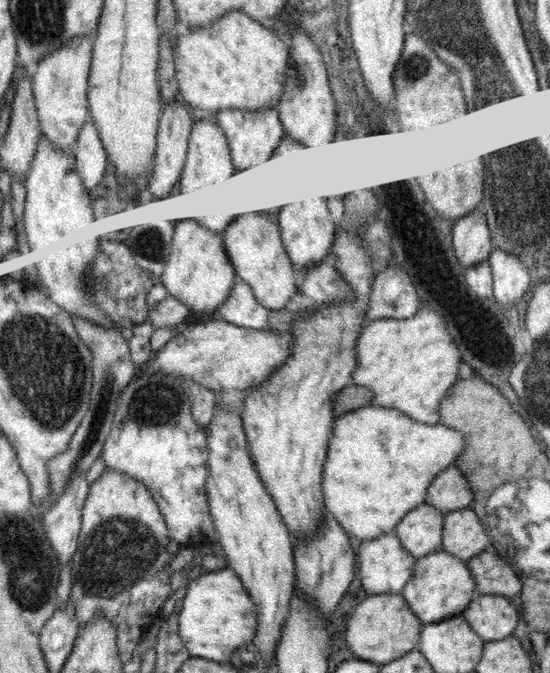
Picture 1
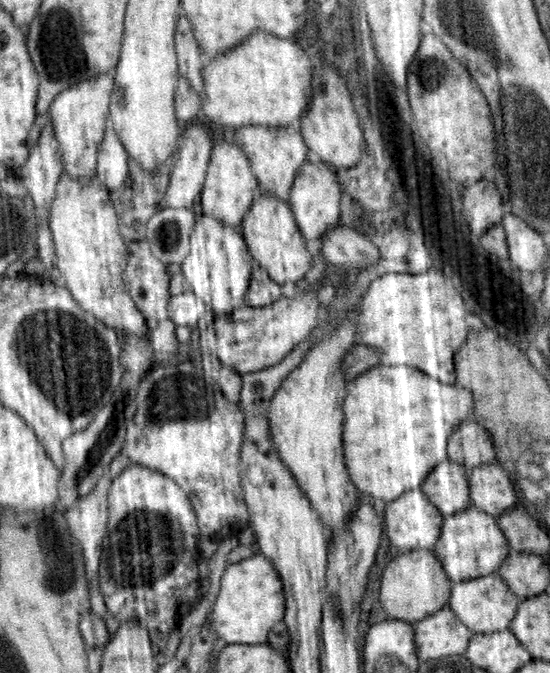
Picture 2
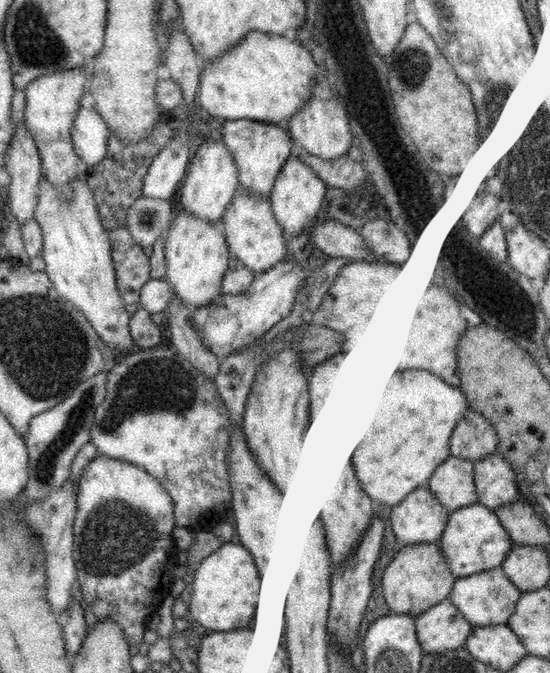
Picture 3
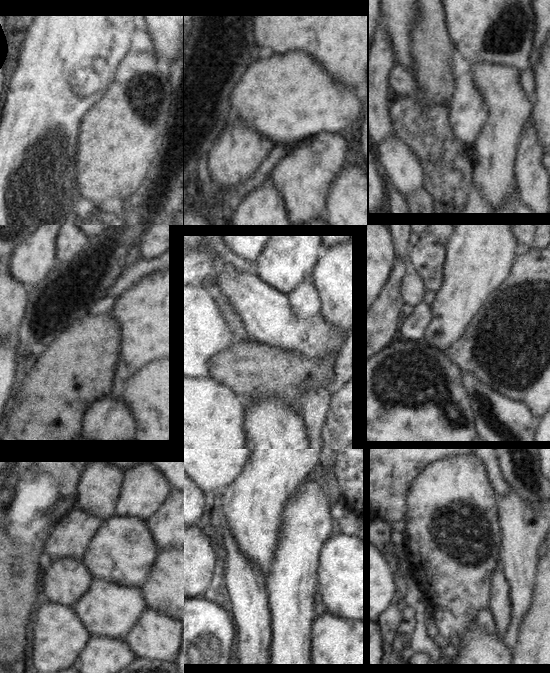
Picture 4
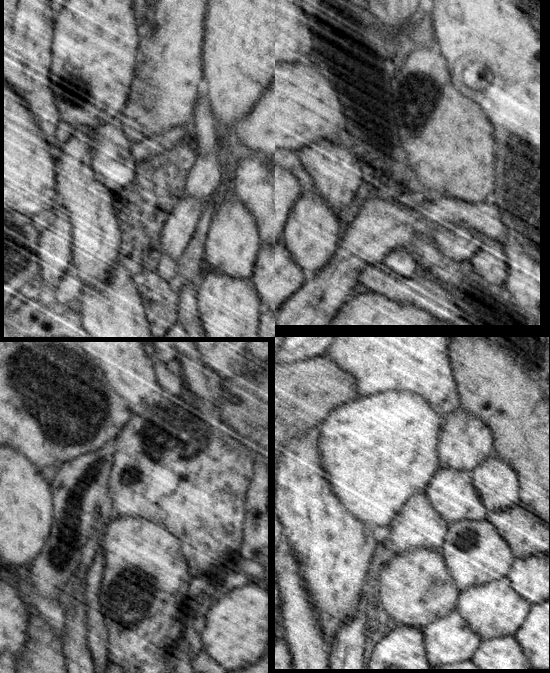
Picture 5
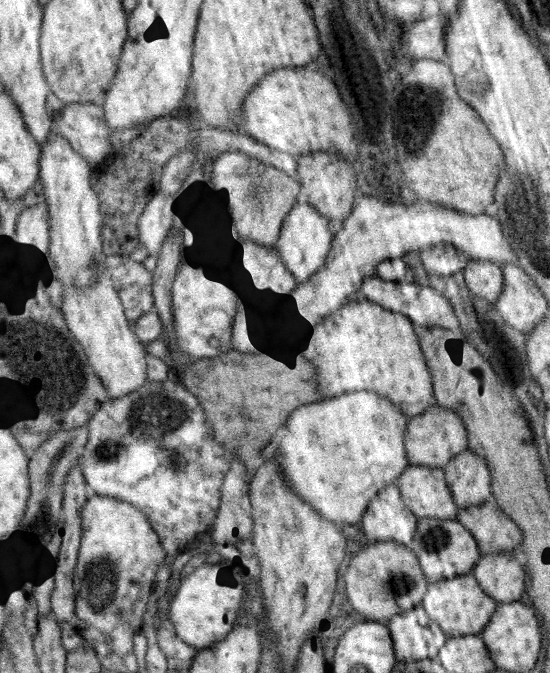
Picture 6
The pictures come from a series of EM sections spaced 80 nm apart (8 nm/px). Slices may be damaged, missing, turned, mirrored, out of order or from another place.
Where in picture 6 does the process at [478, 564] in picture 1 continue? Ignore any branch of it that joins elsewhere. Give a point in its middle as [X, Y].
[494, 531]

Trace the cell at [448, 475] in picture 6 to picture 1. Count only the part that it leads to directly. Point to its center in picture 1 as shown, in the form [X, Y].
[462, 535]

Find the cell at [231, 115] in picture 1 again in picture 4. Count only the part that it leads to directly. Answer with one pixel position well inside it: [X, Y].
[303, 175]

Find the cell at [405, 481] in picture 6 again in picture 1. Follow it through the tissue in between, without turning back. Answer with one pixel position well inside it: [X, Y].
[419, 532]

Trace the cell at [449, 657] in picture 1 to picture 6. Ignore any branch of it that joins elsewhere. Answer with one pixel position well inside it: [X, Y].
[458, 605]

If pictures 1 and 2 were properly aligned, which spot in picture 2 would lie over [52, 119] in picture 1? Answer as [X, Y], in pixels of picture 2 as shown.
[73, 139]

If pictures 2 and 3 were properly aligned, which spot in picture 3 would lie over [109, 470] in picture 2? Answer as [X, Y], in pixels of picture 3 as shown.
[78, 452]

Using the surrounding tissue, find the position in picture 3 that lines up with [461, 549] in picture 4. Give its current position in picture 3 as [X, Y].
[116, 562]

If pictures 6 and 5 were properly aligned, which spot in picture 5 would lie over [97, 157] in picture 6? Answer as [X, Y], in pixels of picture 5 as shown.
[116, 179]

